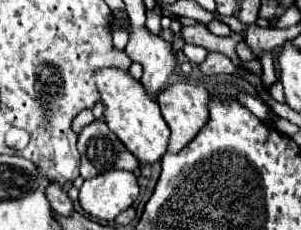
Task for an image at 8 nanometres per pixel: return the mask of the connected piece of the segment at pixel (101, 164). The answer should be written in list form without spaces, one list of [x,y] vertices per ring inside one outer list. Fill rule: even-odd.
[[[103,119],[93,121],[79,133],[77,149],[81,155],[81,177],[89,179],[111,169],[135,171],[139,161],[129,149],[117,139],[117,135],[107,127]]]

